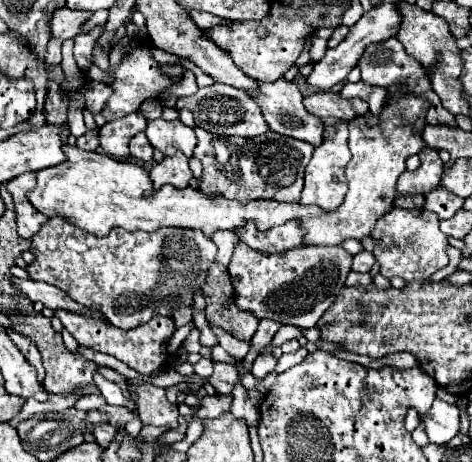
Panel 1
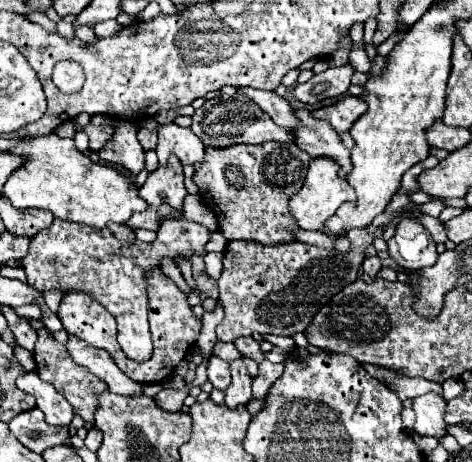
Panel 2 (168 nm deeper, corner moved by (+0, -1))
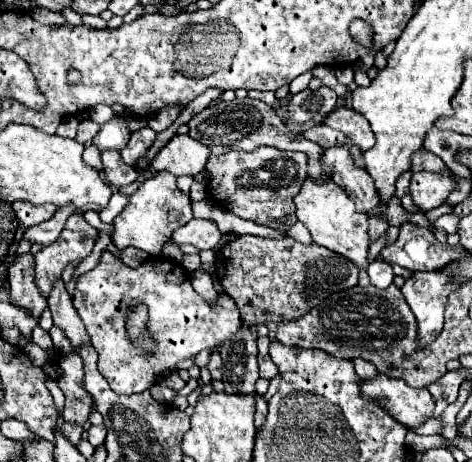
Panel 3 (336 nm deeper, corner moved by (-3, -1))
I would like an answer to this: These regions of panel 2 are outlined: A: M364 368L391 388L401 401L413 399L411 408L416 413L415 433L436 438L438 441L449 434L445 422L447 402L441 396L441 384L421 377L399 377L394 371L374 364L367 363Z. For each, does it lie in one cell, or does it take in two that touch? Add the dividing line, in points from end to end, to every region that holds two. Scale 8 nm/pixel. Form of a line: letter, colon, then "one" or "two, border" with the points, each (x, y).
A: two, border (440, 395), (433, 391), (427, 391), (412, 398)

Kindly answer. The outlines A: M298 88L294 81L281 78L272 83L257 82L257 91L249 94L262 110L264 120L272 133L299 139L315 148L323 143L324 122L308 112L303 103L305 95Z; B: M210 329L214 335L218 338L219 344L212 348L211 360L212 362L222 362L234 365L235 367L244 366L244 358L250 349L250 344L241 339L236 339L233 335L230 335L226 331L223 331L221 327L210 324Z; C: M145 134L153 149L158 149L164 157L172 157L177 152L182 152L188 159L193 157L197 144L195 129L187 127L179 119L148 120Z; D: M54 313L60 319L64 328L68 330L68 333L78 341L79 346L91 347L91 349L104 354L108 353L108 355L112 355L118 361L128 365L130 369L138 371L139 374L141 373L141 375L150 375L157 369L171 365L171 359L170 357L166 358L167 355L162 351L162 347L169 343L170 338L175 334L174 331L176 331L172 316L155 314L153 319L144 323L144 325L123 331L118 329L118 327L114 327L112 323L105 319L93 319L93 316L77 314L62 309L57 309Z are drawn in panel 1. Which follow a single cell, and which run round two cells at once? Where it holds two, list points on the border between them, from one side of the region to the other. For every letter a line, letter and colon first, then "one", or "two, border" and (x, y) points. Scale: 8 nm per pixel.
A: one
B: two, border (219, 343), (235, 360), (242, 361)
C: one
D: one

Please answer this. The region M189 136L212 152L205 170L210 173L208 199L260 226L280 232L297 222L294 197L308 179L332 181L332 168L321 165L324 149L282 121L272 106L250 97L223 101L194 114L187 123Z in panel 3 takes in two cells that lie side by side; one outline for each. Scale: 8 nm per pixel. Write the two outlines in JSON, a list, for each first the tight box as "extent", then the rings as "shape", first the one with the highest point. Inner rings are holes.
[{"extent":[187,97,332,183],"shape":[[[247,97],[230,102],[223,101],[211,108],[205,107],[190,118],[187,126],[189,136],[208,146],[212,155],[226,154],[231,150],[251,152],[260,146],[270,146],[283,151],[300,151],[308,157],[308,179],[317,183],[332,181],[332,168],[325,169],[321,165],[324,149],[319,144],[307,140],[303,135],[298,135],[288,123],[282,121],[272,106],[267,106],[261,100]]]},{"extent":[205,146,308,233],"shape":[[[260,146],[251,152],[231,150],[210,155],[205,170],[210,173],[207,189],[212,203],[242,219],[283,233],[297,222],[294,197],[308,180],[308,157],[302,152],[270,146]]]}]

